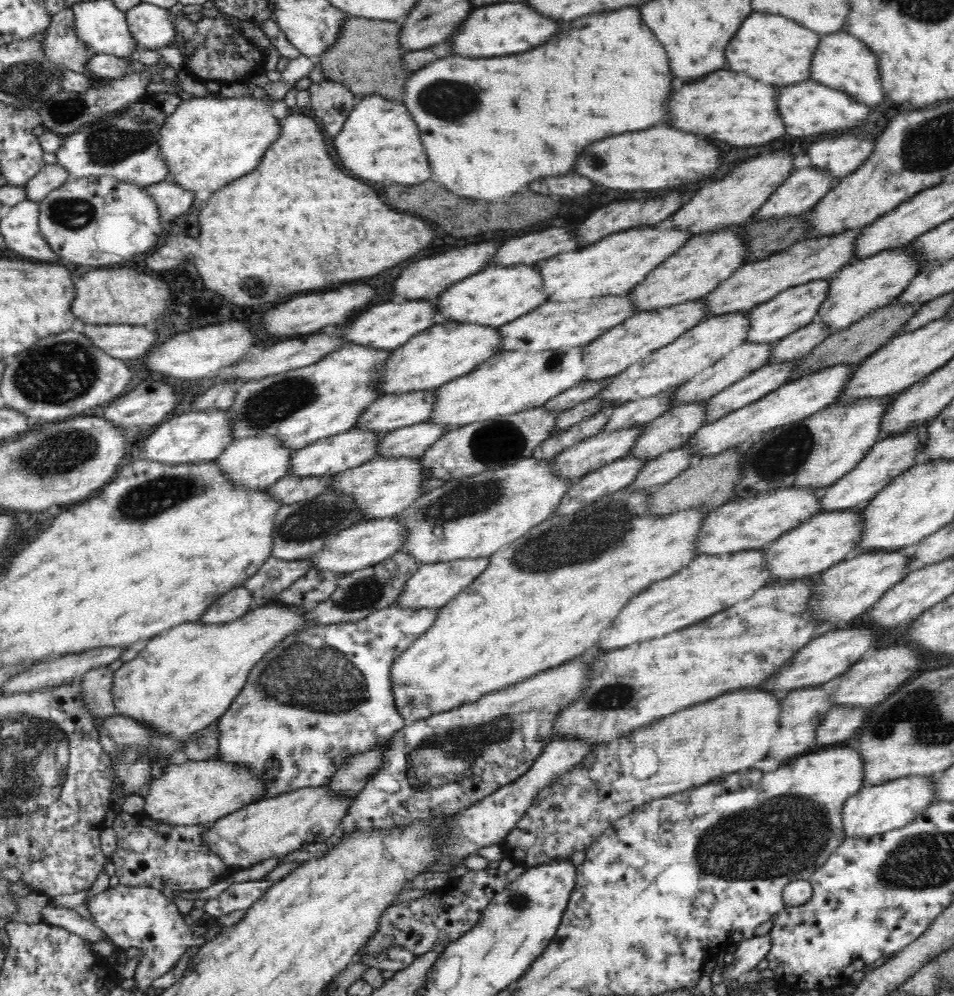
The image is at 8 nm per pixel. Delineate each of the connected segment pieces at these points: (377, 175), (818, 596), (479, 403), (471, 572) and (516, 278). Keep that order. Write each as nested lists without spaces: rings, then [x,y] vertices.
[[[375,93],[357,100],[344,128],[334,138],[334,150],[342,166],[364,180],[392,180],[412,186],[432,178],[420,134],[404,103],[398,104]]]
[[[902,550],[896,551],[868,551],[855,558],[846,558],[831,566],[827,571],[820,573],[822,578],[818,584],[812,586],[808,606],[814,604],[814,612],[820,620],[836,624],[840,620],[850,622],[856,616],[864,614],[872,608],[879,598],[884,596],[894,584],[898,584],[906,574],[904,568],[910,564],[912,555]]]
[[[585,347],[562,351],[496,353],[473,369],[436,389],[436,404],[428,421],[446,425],[448,430],[513,415],[534,407],[542,407],[561,392],[584,381],[588,366],[584,364]]]
[[[490,557],[478,559],[456,559],[454,562],[421,564],[418,570],[412,574],[410,580],[404,584],[404,592],[396,598],[400,607],[412,608],[412,610],[423,608],[441,609],[446,603],[458,596],[464,588],[468,588],[477,576],[480,576],[488,568]]]
[[[519,264],[516,268],[486,268],[466,280],[448,288],[438,302],[438,312],[444,320],[457,323],[474,323],[480,326],[499,328],[544,304],[544,280],[540,280],[540,268]]]

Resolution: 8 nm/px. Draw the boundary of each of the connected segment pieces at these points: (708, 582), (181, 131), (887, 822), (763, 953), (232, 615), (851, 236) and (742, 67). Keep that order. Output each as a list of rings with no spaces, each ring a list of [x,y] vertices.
[[[763,549],[726,555],[697,555],[676,576],[656,582],[646,592],[632,598],[616,618],[614,626],[602,632],[600,648],[613,651],[634,642],[652,640],[656,636],[666,636],[674,630],[694,626],[704,618],[751,597],[766,584],[767,577],[768,567],[765,566]]]
[[[190,97],[190,102],[182,100],[161,126],[159,136],[159,152],[170,168],[167,180],[195,193],[220,190],[232,180],[252,172],[282,131],[270,110],[270,106],[254,98]]]
[[[910,775],[890,782],[862,787],[860,792],[849,796],[844,802],[842,810],[842,821],[845,836],[848,838],[862,838],[884,834],[896,828],[903,828],[911,824],[934,802],[934,783],[937,776],[931,775]]]
[[[754,935],[751,939],[743,940],[738,944],[733,961],[723,972],[723,979],[738,980],[739,976],[750,972],[768,956],[772,948],[772,937],[766,935]]]
[[[244,586],[238,587],[217,597],[201,616],[200,622],[209,625],[231,622],[244,616],[253,606],[252,591]]]
[[[862,230],[843,232],[842,235],[824,236],[822,239],[800,240],[765,259],[746,263],[712,292],[704,297],[705,314],[724,315],[734,311],[750,311],[759,304],[779,295],[783,290],[814,280],[833,278],[852,260],[853,249]]]
[[[754,12],[744,20],[740,32],[734,36],[732,44],[728,46],[726,60],[730,70],[746,72],[748,76],[756,76],[756,80],[764,80],[766,84],[786,86],[792,82],[802,82],[808,78],[812,52],[818,46],[818,34],[774,14]]]

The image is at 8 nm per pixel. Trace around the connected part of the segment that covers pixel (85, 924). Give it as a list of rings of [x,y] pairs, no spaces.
[[[52,905],[44,907],[42,914],[44,914],[43,922],[64,928],[68,932],[74,932],[78,936],[82,936],[84,940],[92,942],[109,940],[108,935],[98,925],[86,920],[74,909]]]

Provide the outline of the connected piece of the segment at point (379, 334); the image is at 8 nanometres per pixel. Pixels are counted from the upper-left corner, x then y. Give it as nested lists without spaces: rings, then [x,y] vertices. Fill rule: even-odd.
[[[408,300],[406,304],[394,304],[394,302],[378,304],[366,310],[362,316],[358,316],[358,320],[348,328],[344,340],[358,347],[372,346],[374,351],[394,352],[407,344],[416,334],[434,326],[436,324],[434,316],[436,316],[436,304],[426,302],[426,300]]]

